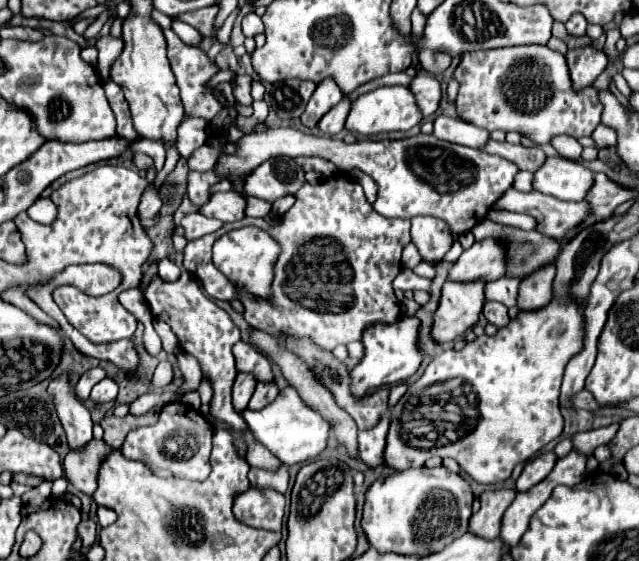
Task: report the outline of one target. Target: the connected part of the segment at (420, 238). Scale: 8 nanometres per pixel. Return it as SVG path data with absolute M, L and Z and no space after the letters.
M416 216L412 220L412 242L416 244L422 260L434 266L452 248L454 240L444 220L436 220L434 216Z

